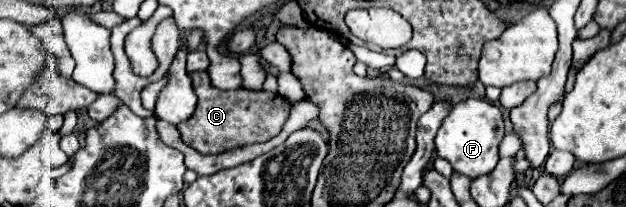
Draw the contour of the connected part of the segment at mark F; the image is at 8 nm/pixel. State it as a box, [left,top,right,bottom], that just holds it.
[436,99,504,179]

